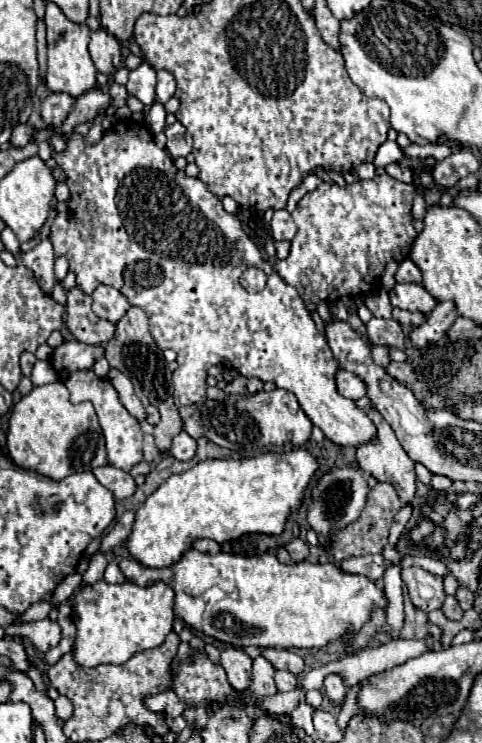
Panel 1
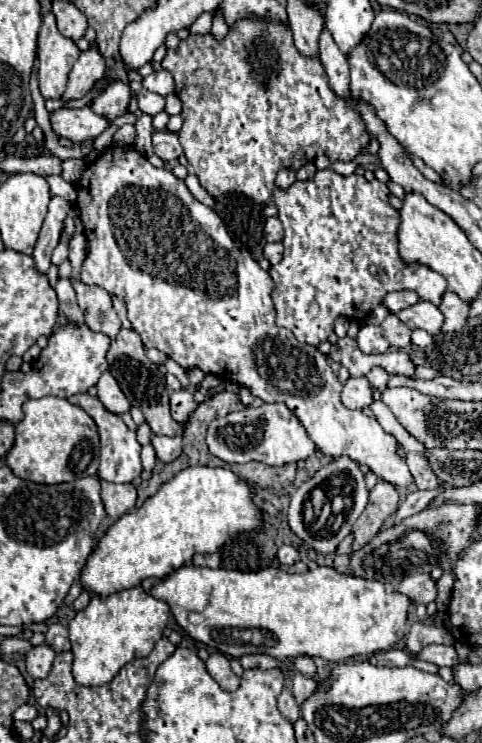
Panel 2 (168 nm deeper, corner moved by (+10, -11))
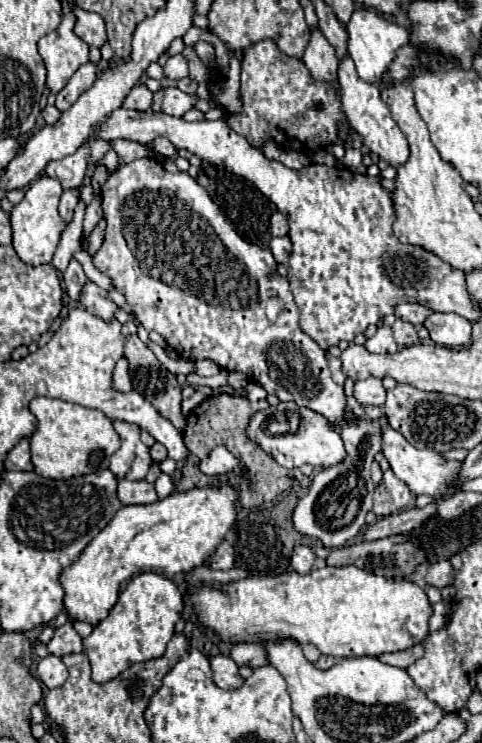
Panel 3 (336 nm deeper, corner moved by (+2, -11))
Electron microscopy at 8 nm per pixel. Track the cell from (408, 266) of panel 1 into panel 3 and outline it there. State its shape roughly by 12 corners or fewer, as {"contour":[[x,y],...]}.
{"contour":[[414,302],[398,304],[396,316],[422,326],[430,308]]}

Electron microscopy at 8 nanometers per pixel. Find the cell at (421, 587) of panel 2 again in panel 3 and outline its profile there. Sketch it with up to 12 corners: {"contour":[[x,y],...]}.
{"contour":[[448,560],[428,568],[424,580],[442,590],[454,582],[454,570]]}

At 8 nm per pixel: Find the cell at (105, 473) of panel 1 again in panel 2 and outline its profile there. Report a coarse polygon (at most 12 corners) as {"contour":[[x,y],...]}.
{"contour":[[104,480],[102,500],[116,520],[136,506],[132,484]]}

